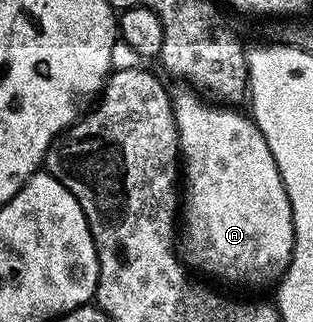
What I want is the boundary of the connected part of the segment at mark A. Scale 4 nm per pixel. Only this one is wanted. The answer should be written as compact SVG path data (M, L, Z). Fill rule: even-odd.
M196 92L176 95L173 98L173 115L177 125L179 154L183 159L183 218L185 214L185 231L179 234L179 250L183 255L186 267L194 271L202 270L213 278L222 278L225 282L254 282L257 286L269 286L280 283L285 277L285 269L293 259L293 213L285 185L281 179L279 168L275 164L275 156L271 156L271 148L267 148L267 140L263 132L259 132L257 123L248 113L240 114L240 109L230 108L225 104L214 104Z

